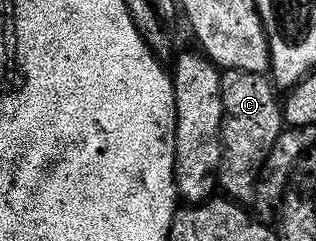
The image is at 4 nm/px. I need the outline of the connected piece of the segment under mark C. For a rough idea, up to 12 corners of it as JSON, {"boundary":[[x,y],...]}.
{"boundary":[[221,73],[227,197],[247,202],[284,129],[269,75]]}

